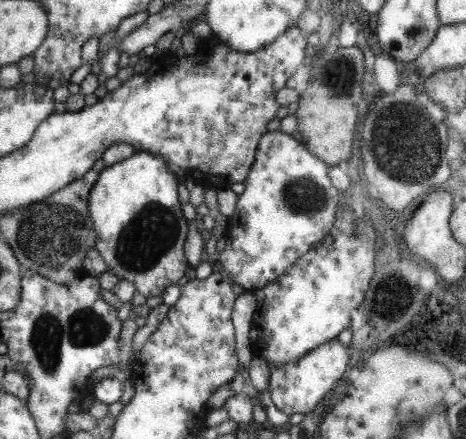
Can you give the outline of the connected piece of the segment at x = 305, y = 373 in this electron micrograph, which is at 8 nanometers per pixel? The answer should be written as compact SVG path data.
M335 339L320 345L318 349L311 350L295 362L287 362L281 366L268 366L268 389L271 402L283 414L305 414L311 412L317 402L333 388L335 380L341 378L341 374L347 368L347 350Z

